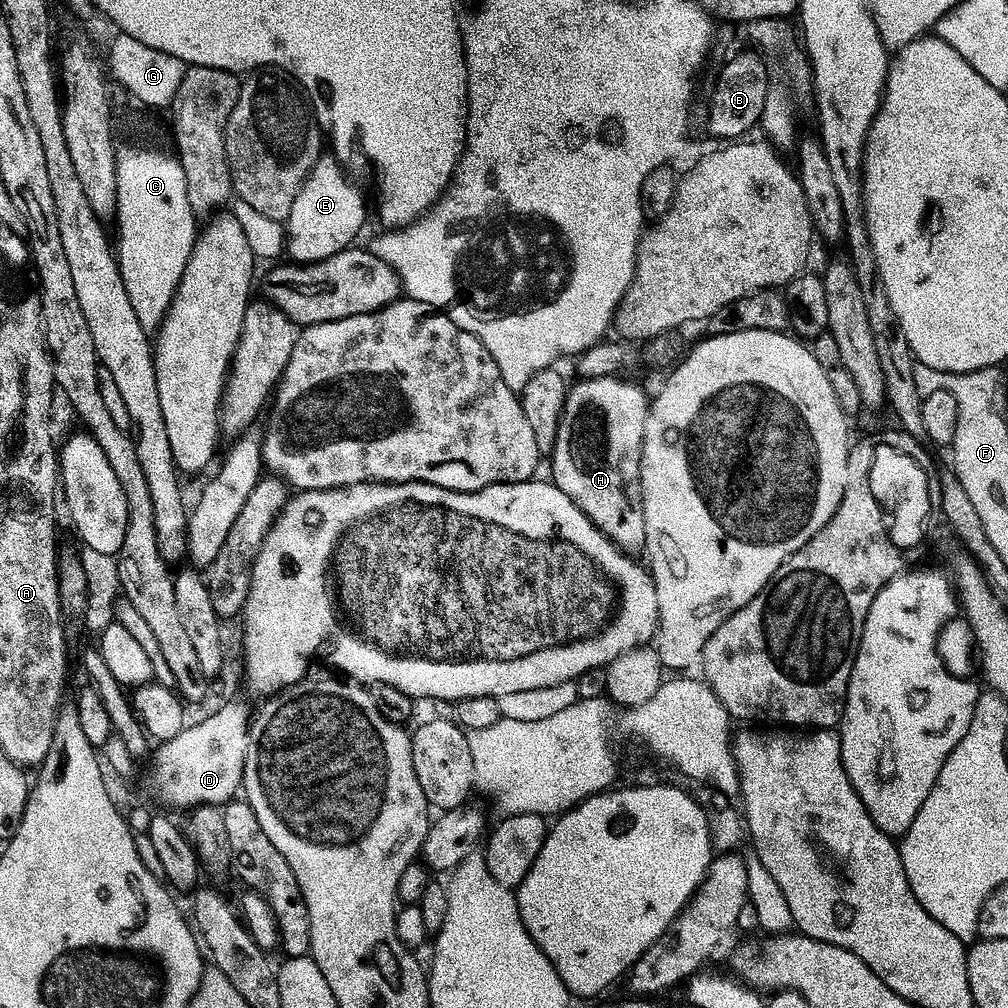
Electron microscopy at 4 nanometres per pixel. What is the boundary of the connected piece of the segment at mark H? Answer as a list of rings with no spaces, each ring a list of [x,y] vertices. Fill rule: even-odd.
[[[607,376],[606,378],[598,378],[597,380],[581,379],[580,384],[573,383],[568,393],[568,401],[564,407],[564,418],[557,431],[554,441],[556,449],[552,452],[552,476],[551,483],[555,484],[558,490],[562,490],[562,494],[566,494],[566,498],[570,498],[570,502],[574,502],[574,506],[578,506],[582,510],[582,514],[586,514],[586,518],[590,518],[590,522],[594,526],[598,526],[598,530],[602,530],[602,534],[606,534],[606,538],[610,538],[610,542],[614,542],[627,556],[639,557],[646,549],[646,514],[644,513],[644,496],[640,492],[640,471],[642,470],[642,462],[644,461],[644,439],[646,438],[646,422],[648,421],[648,409],[650,407],[650,396],[645,389],[638,383],[627,384],[624,378],[615,376]]]

